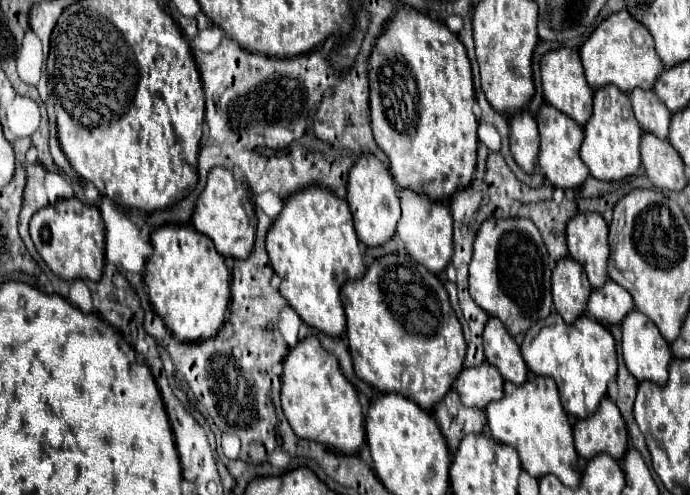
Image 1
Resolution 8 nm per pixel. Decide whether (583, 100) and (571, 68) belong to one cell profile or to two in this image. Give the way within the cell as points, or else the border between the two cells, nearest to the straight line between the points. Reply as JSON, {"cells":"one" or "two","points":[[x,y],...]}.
{"cells":"one","points":[[566,77]]}

